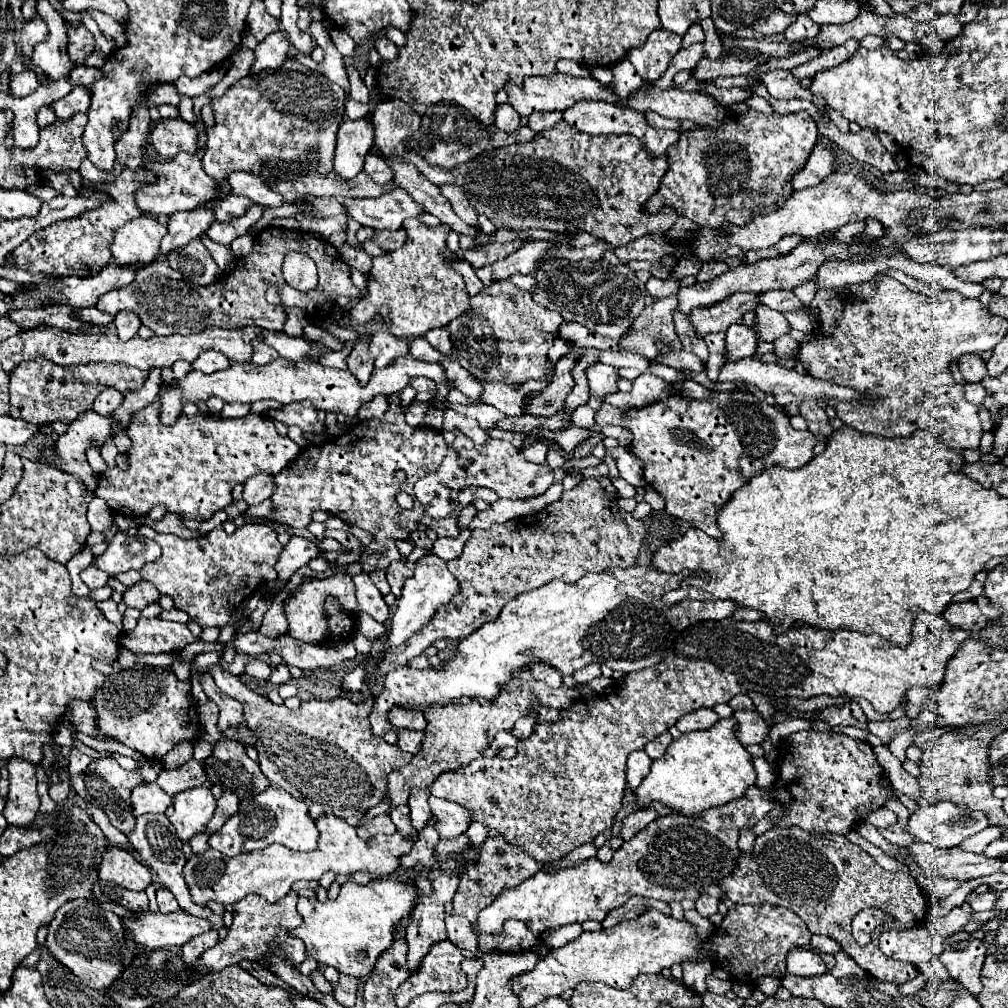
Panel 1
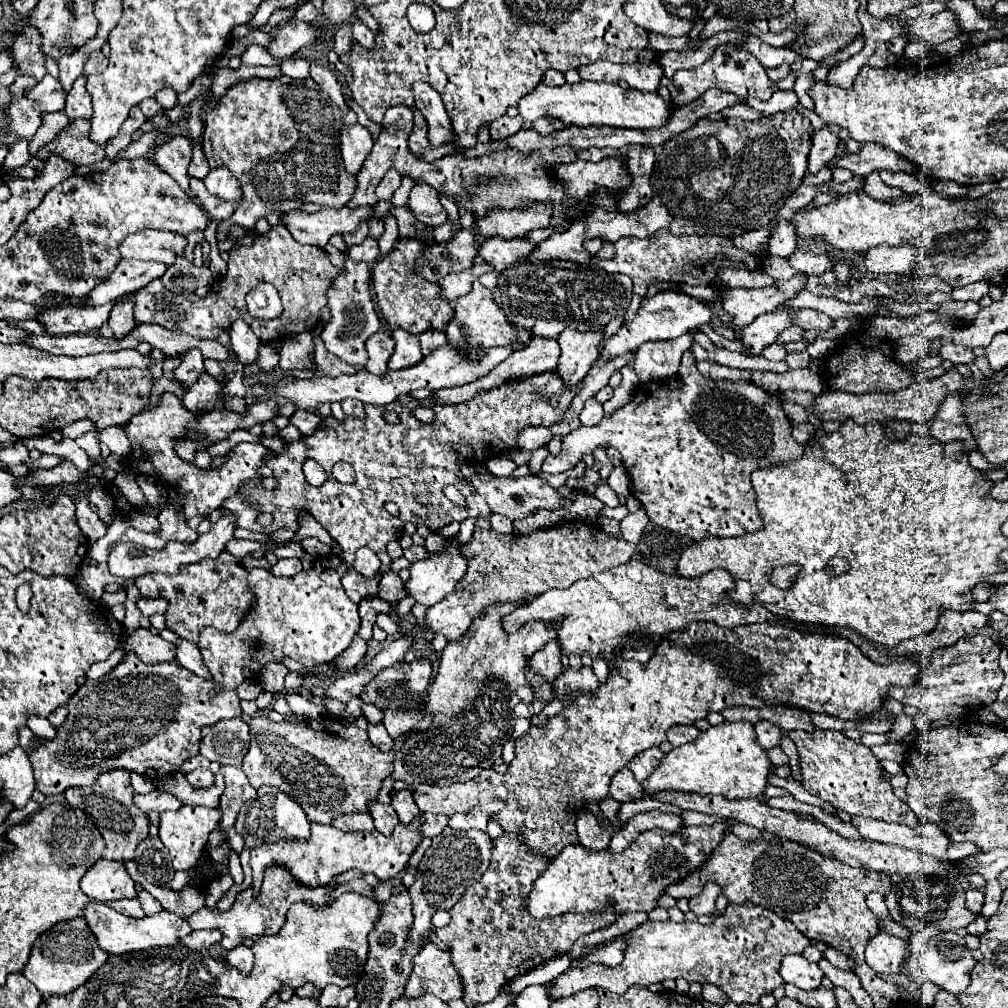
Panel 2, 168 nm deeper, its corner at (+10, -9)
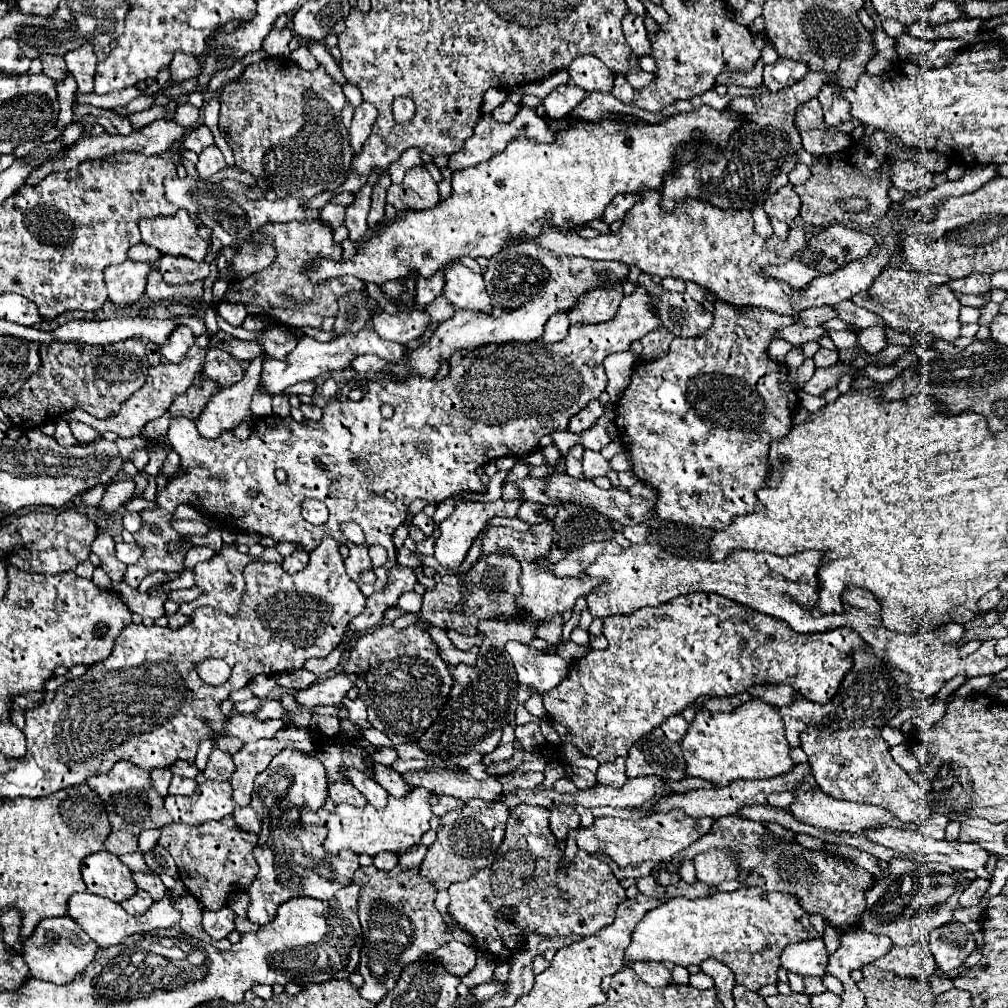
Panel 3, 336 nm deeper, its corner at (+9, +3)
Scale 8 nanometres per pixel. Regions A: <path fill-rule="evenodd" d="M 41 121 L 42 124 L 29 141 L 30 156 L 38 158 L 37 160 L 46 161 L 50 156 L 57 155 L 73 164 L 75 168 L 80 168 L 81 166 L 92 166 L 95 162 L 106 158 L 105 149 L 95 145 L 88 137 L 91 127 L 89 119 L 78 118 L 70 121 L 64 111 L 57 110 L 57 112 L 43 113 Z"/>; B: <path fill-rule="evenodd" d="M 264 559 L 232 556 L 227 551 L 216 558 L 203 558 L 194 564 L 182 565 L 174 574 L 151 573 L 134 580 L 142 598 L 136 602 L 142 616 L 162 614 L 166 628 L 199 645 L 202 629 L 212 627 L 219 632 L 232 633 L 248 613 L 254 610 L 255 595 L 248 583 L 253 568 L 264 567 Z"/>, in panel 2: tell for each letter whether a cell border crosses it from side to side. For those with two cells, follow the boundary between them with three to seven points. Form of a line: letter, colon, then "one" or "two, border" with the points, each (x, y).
A: two, border (70, 122), (51, 140), (42, 145), (35, 153), (35, 157)
B: two, border (142, 597), (161, 597), (166, 603), (163, 614)

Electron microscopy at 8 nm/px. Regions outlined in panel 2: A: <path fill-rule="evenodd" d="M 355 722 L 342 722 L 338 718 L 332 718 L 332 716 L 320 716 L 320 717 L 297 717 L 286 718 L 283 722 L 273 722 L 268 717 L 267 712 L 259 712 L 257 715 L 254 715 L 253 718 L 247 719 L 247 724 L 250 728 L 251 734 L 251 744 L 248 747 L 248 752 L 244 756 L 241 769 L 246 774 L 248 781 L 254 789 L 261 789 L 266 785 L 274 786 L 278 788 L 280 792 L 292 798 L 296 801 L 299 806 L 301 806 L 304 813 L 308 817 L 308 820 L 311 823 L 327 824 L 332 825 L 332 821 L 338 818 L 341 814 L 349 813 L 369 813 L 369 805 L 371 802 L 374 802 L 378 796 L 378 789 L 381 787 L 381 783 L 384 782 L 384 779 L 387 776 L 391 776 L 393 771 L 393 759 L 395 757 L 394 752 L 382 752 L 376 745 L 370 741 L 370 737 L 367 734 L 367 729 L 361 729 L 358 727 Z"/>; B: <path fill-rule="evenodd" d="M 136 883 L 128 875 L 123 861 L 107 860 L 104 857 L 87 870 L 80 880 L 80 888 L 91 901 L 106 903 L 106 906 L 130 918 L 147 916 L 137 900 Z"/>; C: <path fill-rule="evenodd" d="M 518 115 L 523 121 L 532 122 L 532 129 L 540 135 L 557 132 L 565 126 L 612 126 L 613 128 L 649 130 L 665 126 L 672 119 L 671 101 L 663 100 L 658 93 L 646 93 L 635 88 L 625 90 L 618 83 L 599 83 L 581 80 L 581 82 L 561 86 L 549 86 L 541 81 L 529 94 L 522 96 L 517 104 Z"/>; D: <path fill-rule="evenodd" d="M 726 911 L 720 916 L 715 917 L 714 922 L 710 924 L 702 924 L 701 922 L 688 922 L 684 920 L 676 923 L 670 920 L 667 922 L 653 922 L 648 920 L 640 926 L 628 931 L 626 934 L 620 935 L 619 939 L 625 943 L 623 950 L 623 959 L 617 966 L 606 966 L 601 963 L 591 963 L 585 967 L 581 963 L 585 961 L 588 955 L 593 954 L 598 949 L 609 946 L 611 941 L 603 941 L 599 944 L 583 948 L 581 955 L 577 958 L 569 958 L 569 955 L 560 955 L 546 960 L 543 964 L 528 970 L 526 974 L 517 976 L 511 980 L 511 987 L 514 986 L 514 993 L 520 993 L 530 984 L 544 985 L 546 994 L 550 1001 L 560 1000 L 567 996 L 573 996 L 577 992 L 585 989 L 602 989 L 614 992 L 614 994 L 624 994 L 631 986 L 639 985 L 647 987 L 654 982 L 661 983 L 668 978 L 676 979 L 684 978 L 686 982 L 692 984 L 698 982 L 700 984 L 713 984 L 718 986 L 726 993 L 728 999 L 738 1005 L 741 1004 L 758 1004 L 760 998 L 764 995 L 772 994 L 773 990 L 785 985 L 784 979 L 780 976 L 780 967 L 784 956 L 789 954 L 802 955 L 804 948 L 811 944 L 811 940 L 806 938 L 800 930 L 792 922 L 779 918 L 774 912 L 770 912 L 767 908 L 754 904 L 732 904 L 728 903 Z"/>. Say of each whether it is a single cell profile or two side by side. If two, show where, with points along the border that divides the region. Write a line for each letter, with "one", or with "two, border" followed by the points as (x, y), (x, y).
A: one
B: two, border (136, 898), (120, 900), (104, 902)
C: two, border (531, 121), (548, 116), (559, 119), (565, 125)
D: two, border (571, 959), (565, 970), (559, 972), (544, 985)

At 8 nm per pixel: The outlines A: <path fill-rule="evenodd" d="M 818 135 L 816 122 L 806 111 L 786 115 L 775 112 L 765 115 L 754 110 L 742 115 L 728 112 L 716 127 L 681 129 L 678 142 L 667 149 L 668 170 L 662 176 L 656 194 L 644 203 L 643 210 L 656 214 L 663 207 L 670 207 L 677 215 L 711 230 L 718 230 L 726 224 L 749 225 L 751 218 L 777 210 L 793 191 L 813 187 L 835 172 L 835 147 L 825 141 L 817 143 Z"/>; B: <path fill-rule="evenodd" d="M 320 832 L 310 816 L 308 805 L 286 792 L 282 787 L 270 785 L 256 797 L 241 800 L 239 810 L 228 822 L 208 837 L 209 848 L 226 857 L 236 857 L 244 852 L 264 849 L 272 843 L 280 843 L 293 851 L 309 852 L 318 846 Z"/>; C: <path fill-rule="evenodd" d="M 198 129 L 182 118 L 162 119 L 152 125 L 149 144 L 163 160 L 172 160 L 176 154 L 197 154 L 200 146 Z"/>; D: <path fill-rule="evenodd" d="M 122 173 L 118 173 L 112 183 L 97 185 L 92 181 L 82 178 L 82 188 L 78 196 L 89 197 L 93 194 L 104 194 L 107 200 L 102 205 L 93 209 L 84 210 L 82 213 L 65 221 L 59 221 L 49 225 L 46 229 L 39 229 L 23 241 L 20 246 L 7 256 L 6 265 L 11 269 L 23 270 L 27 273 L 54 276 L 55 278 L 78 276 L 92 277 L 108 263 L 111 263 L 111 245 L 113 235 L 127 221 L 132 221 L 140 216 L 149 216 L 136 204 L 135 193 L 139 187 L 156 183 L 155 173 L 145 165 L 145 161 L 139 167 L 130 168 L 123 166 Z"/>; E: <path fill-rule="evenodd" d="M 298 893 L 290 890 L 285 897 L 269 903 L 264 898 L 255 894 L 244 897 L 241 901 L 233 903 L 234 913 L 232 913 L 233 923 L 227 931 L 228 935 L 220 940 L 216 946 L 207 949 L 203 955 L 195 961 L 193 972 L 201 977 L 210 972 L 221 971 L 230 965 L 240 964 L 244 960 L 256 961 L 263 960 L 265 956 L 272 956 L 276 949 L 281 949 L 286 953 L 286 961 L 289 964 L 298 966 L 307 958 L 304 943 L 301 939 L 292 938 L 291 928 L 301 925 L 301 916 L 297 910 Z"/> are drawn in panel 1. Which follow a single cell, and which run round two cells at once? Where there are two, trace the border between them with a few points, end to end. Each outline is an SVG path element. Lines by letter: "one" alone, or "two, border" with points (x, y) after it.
A: two, border (817, 143), (812, 148), (802, 168), (791, 179), (793, 190)
B: one
C: one
D: one
E: one

